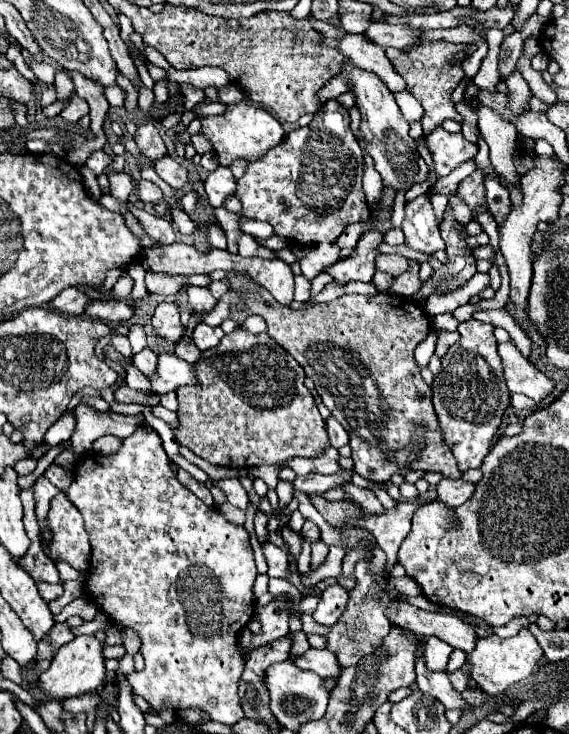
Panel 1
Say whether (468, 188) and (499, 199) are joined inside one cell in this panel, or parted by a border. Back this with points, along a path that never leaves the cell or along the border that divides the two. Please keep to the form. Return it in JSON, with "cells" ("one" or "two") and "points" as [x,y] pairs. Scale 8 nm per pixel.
{"cells":"two","points":[[490,212],[486,200],[485,181],[490,176],[493,176],[495,177],[495,179],[497,179],[497,181],[503,182]]}

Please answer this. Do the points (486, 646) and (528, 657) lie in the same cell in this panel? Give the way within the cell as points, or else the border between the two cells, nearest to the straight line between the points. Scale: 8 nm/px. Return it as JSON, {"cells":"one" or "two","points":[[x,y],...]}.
{"cells":"one","points":[[507,652]]}

